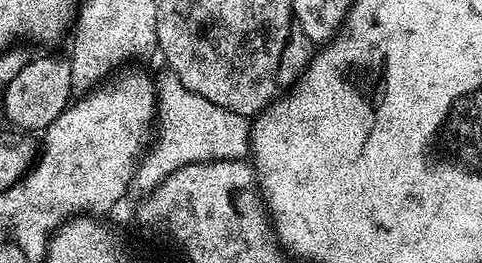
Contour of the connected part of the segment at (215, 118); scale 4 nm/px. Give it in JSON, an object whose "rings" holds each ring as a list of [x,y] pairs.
{"rings":[[[164,73],[156,84],[156,122],[154,124],[154,142],[144,152],[136,165],[131,186],[140,193],[153,191],[158,184],[166,181],[187,163],[205,163],[211,159],[244,159],[252,146],[252,124],[249,116],[230,113],[206,97],[190,93],[182,81],[171,73]]]}

